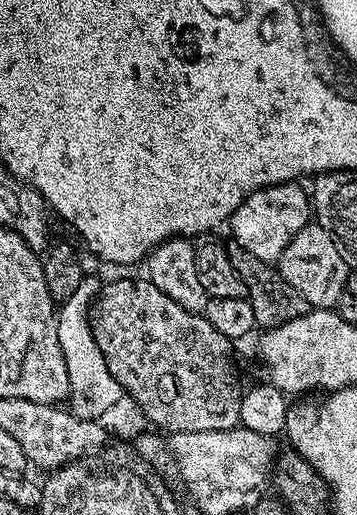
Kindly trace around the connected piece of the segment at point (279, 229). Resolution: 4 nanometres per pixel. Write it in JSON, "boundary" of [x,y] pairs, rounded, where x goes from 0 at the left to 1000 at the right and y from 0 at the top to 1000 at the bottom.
{"boundary":[[[821,351],[739,359],[681,386],[636,431],[639,443],[653,443],[650,466],[667,468],[686,487],[725,503],[751,511],[773,509],[804,472],[821,468],[821,458],[871,429],[868,377],[857,369],[852,375],[832,359],[840,357]]]}

